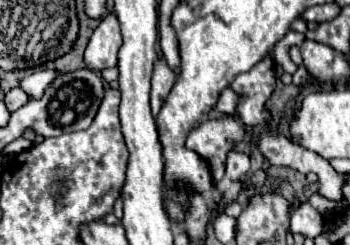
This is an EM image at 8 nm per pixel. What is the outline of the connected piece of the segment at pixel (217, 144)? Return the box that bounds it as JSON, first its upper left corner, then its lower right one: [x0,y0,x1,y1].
[187,114,245,182]

